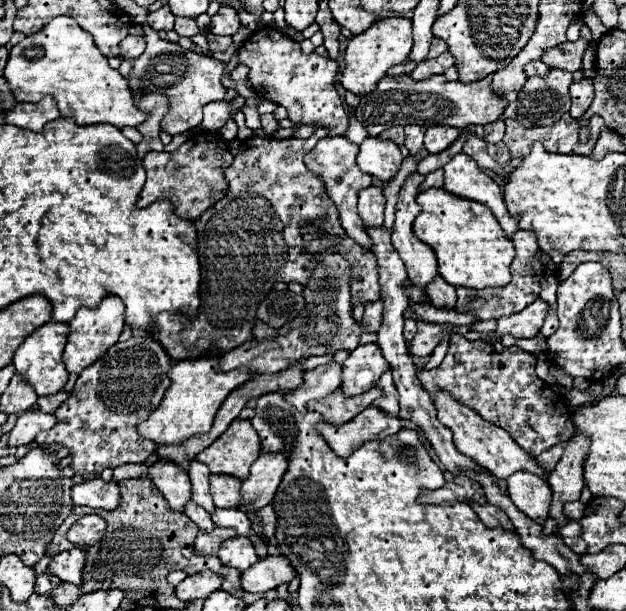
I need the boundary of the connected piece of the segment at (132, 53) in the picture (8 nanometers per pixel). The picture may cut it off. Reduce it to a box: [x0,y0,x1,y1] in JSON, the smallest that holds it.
[120,36,146,60]

